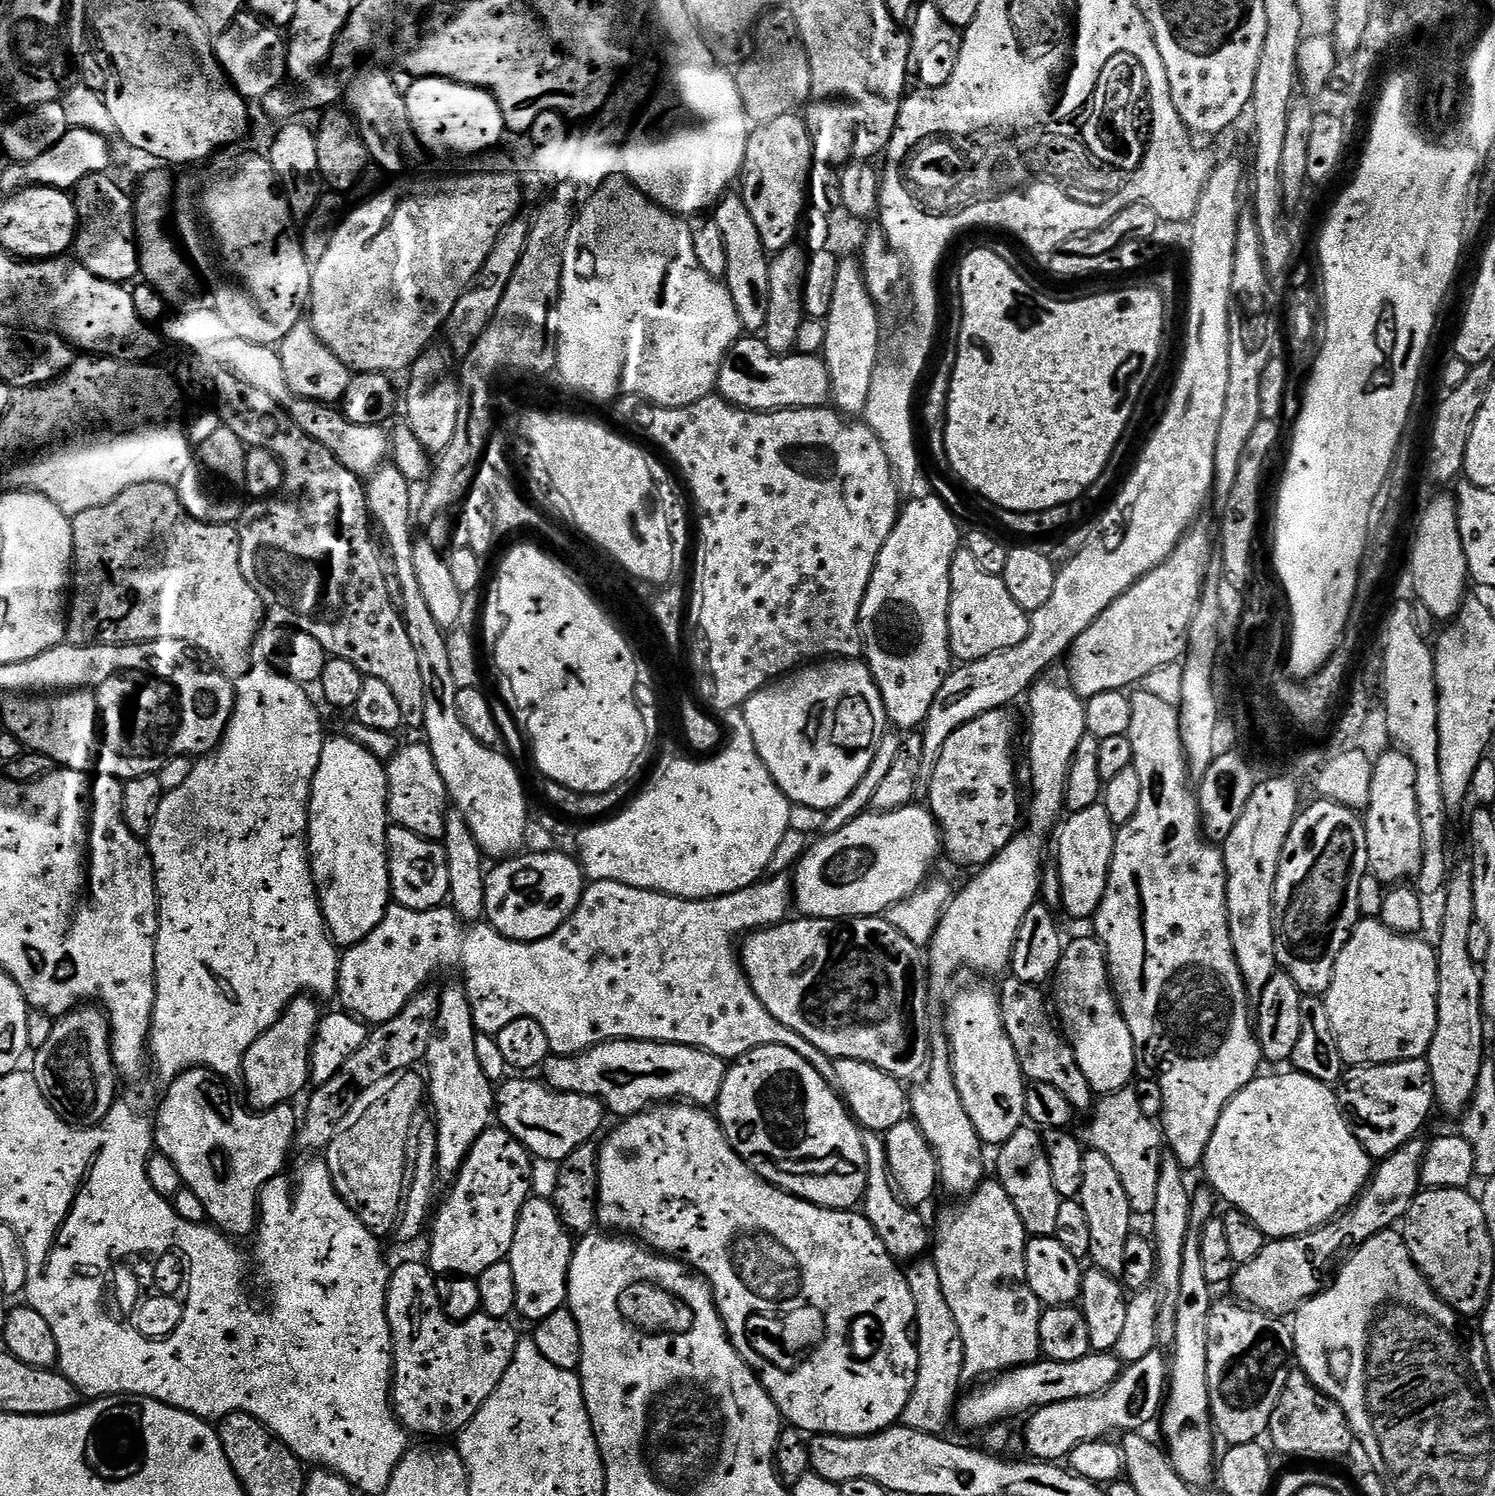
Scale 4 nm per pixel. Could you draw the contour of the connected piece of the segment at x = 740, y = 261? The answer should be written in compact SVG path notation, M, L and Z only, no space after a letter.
M725 195L714 210L714 219L722 230L726 241L726 283L734 308L738 310L741 329L748 334L763 333L770 318L770 253L762 246L762 237L750 210L746 208L743 195Z

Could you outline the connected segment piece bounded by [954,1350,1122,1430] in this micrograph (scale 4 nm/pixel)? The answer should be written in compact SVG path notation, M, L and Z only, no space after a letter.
M1108 1350L1077 1358L1074 1362L1054 1362L1041 1358L1034 1364L1012 1368L969 1387L972 1389L969 1392L967 1389L956 1401L954 1420L964 1428L987 1430L999 1425L1006 1416L1016 1416L1019 1412L1028 1414L1054 1402L1096 1396L1105 1392L1120 1377L1121 1371L1120 1357Z

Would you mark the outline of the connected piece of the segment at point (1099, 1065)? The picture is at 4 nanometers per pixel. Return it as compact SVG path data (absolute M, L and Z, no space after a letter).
M1080 936L1072 941L1069 939L1064 945L1064 953L1054 977L1054 1012L1093 1093L1107 1094L1127 1088L1133 1083L1132 1076L1137 1075L1136 1051L1130 1026L1125 1022L1112 990L1104 947L1099 940L1088 936Z

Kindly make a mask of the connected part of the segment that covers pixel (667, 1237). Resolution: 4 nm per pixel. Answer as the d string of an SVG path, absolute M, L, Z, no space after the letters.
M664 1102L649 1107L647 1112L621 1119L617 1124L620 1125L605 1138L604 1145L601 1143L598 1148L600 1173L596 1191L597 1225L601 1229L635 1238L651 1251L687 1264L693 1272L707 1280L712 1289L712 1300L730 1342L759 1376L781 1417L791 1427L799 1428L805 1434L873 1436L899 1425L906 1410L906 1402L910 1402L910 1394L914 1394L914 1382L918 1378L918 1350L914 1339L916 1307L914 1294L910 1294L907 1275L886 1250L886 1246L882 1246L882 1238L878 1238L868 1219L859 1211L823 1208L775 1188L733 1150L720 1128L719 1119L707 1107L687 1102Z

